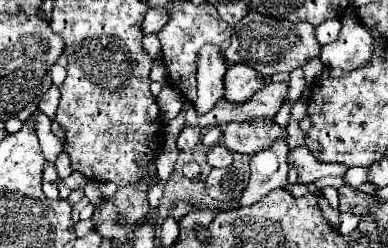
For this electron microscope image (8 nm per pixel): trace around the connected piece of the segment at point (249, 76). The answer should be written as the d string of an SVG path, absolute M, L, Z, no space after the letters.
M229 65L225 73L225 99L229 103L245 103L265 85L265 79L249 65Z

